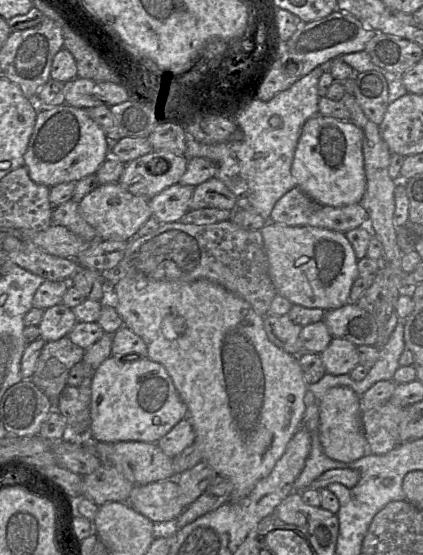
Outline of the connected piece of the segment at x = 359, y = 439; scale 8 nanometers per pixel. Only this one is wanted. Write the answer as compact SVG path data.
M337 386L329 389L318 402L319 439L324 453L331 459L340 462L353 462L369 453L368 442L361 423L364 410L361 396L351 388Z

